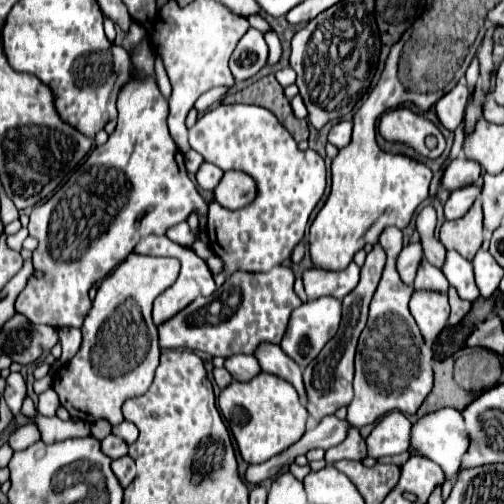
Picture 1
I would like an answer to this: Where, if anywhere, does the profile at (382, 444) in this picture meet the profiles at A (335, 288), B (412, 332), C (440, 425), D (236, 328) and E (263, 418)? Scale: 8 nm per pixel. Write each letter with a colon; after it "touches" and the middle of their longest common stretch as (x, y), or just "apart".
A: apart
B: touches (390, 412)
C: touches (409, 436)
D: apart
E: apart

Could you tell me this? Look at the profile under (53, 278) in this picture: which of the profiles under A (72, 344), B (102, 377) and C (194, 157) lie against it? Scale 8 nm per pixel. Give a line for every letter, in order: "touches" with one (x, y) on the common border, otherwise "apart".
A: touches (69, 327)
B: touches (117, 266)
C: touches (185, 164)

